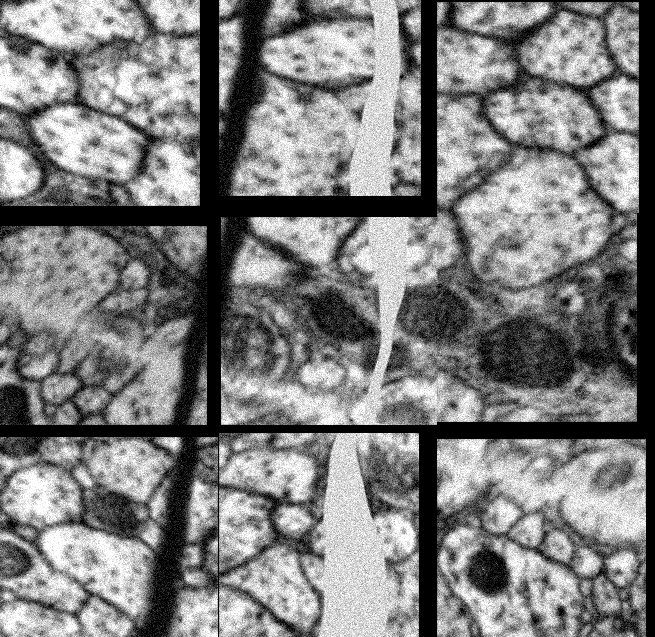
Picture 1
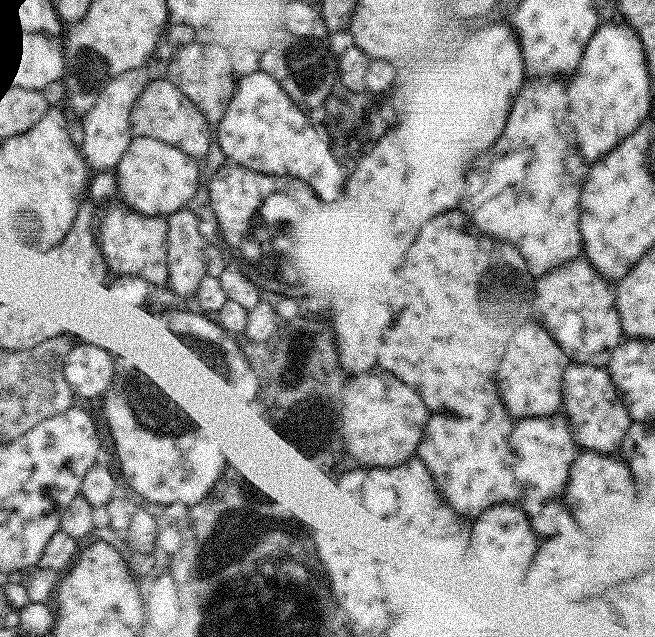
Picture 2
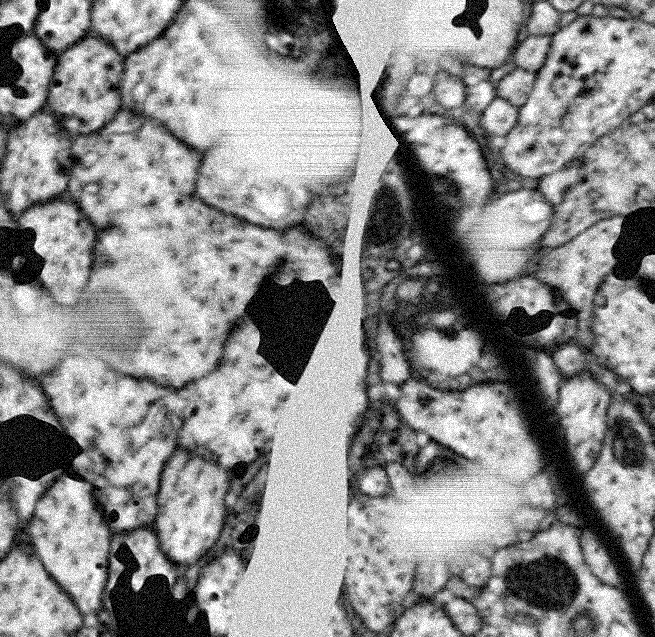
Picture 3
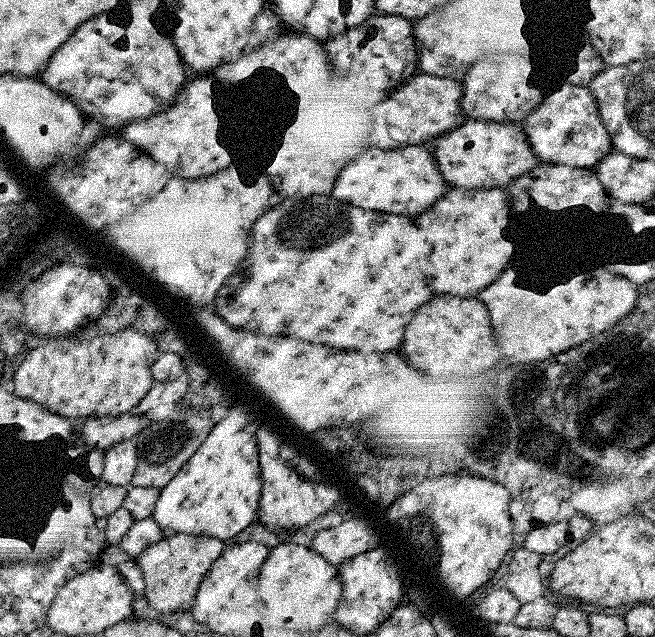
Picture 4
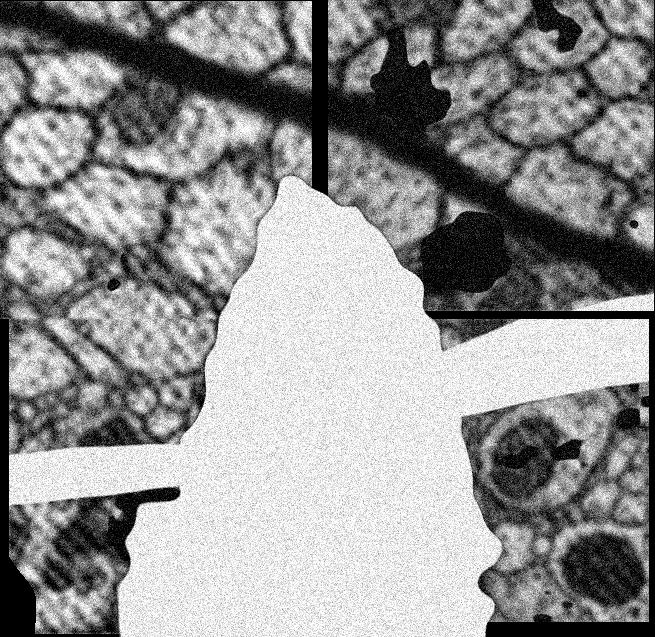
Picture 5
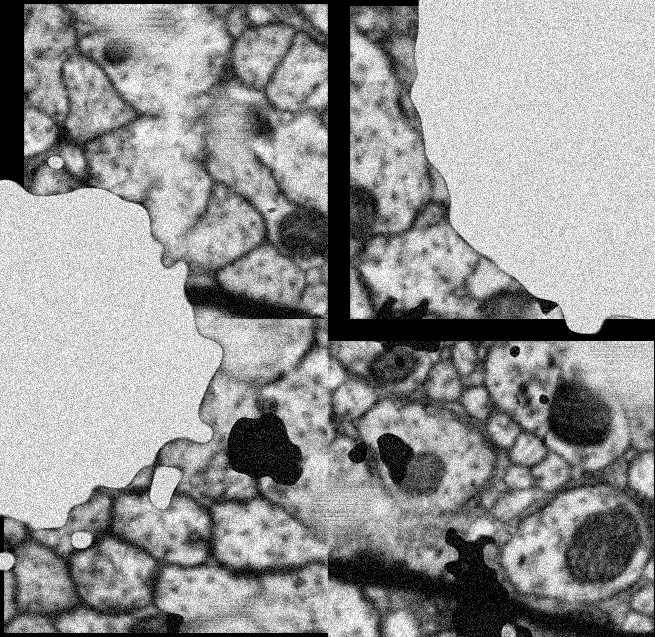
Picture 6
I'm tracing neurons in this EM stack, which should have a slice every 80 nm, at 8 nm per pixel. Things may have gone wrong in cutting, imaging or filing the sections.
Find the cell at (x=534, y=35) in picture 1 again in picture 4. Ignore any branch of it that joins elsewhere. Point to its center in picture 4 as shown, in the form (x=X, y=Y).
(x=567, y=129)

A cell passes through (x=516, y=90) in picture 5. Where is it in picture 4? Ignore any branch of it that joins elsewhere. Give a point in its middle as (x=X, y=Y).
(x=554, y=196)

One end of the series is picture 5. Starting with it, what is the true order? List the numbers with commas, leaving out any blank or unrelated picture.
5, 6, 1, 3, 2, 4

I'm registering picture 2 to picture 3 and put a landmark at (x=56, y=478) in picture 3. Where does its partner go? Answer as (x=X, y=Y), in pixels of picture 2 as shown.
(x=609, y=144)

